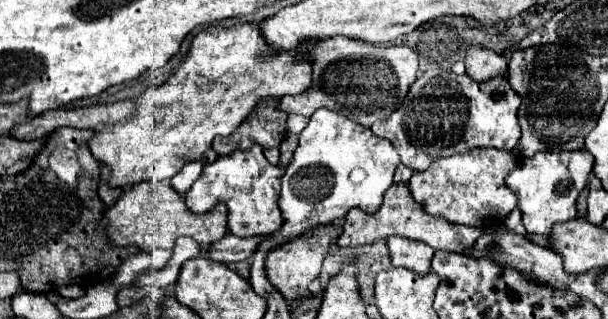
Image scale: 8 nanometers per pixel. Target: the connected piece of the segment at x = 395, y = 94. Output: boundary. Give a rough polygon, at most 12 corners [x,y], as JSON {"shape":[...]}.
{"shape":[[344,36],[310,56],[314,88],[286,114],[326,106],[370,128],[402,104],[418,72],[408,46]]}

